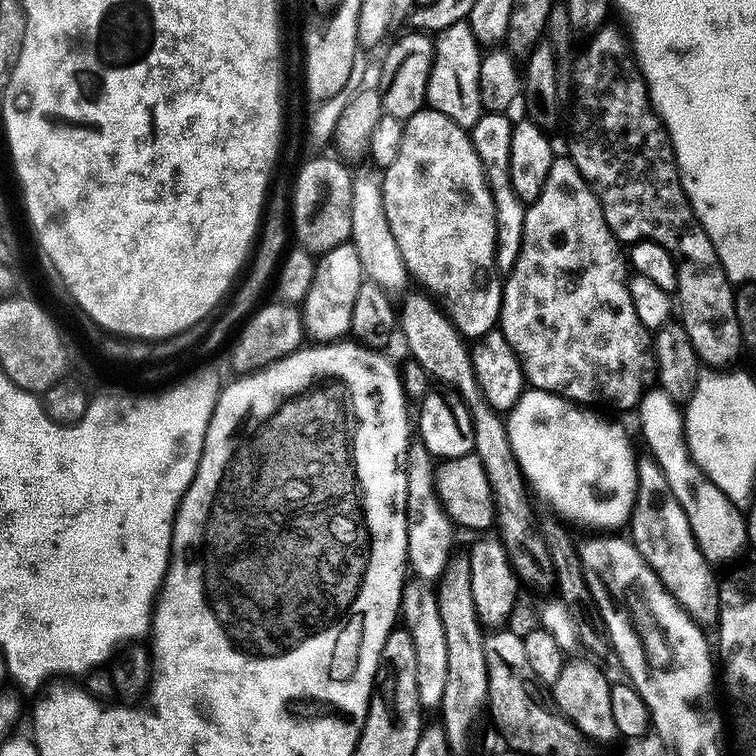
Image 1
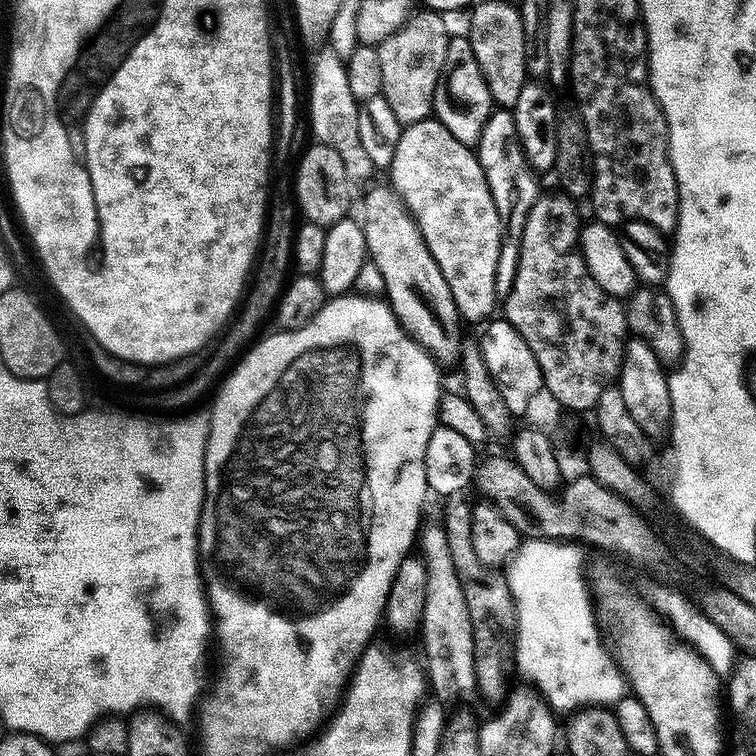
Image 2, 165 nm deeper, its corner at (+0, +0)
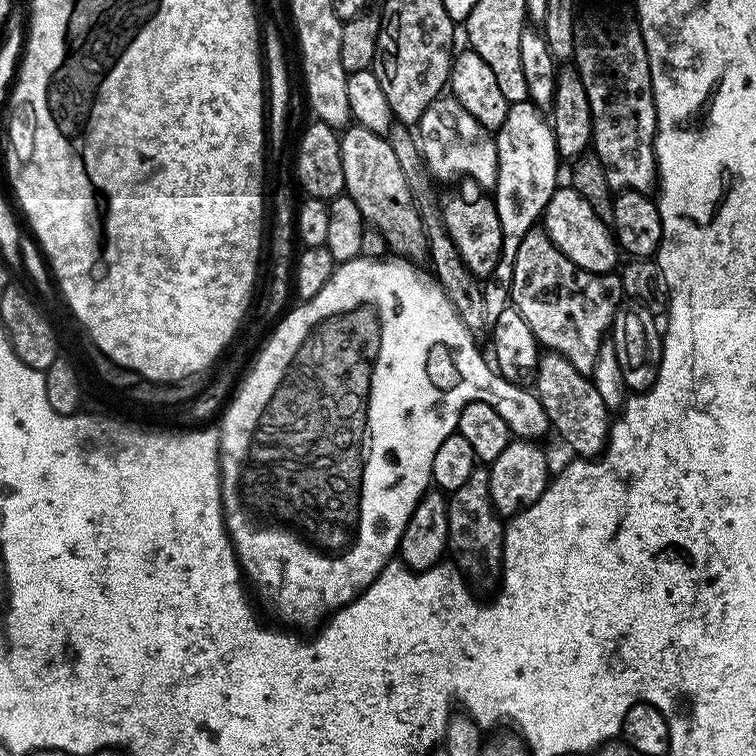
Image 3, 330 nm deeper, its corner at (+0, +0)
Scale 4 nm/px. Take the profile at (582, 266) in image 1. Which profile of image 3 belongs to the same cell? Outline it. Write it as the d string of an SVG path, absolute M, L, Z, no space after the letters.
M533 230L522 238L514 258L511 307L526 318L541 349L557 352L583 376L591 377L598 362L598 350L612 331L615 314L622 303L622 280L616 274L582 270L562 254L543 230Z

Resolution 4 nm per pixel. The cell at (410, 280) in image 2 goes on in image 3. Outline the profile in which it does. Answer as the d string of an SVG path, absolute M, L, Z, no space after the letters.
M349 126L343 129L340 136L340 153L342 154L342 170L344 171L344 191L362 210L362 218L369 225L372 224L380 231L380 236L400 256L405 256L408 262L420 260L429 255L428 238L424 231L422 218L416 209L406 178L403 177L402 168L398 164L397 155L391 149L391 142L388 138L374 134L370 130L359 126Z

